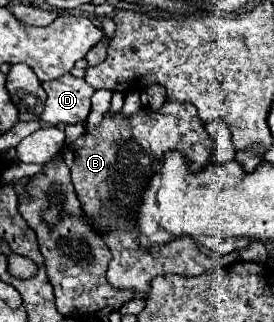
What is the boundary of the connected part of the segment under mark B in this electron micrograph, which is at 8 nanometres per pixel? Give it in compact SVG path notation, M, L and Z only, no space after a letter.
M165 102L159 112L141 108L135 116L129 118L123 118L121 112L111 118L107 112L99 128L85 128L85 134L67 146L63 156L69 164L71 180L85 214L91 216L95 228L101 232L113 254L107 270L109 284L117 286L117 290L133 290L135 298L145 298L149 282L155 276L199 276L207 270L219 268L221 262L217 258L205 256L197 242L191 240L191 236L181 236L169 244L159 244L153 248L141 248L137 242L139 228L135 206L139 206L141 194L149 180L161 170L165 152L181 152L187 160L189 172L199 172L211 160L213 138L205 132L195 106L187 102Z

